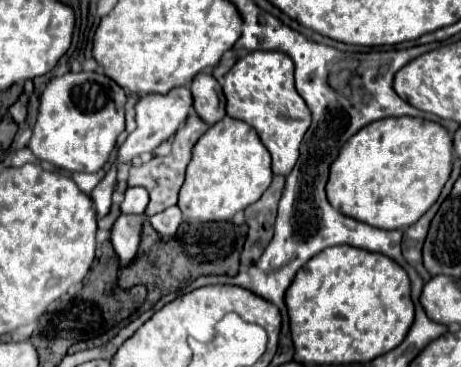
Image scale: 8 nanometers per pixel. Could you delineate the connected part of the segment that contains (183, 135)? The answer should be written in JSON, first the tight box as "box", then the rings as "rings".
{"box":[129,110,209,214],"rings":[[[191,110],[187,122],[173,136],[173,152],[169,156],[165,156],[165,158],[155,156],[153,160],[149,160],[147,164],[143,164],[139,168],[137,166],[129,168],[129,186],[143,186],[149,192],[149,196],[151,196],[151,200],[149,200],[151,212],[159,214],[161,210],[177,204],[177,194],[179,194],[179,188],[181,188],[181,184],[185,180],[185,168],[187,168],[187,164],[191,160],[191,150],[193,150],[195,142],[207,132],[207,128],[209,126],[205,122],[201,122],[201,118],[197,118],[197,114]]]}

